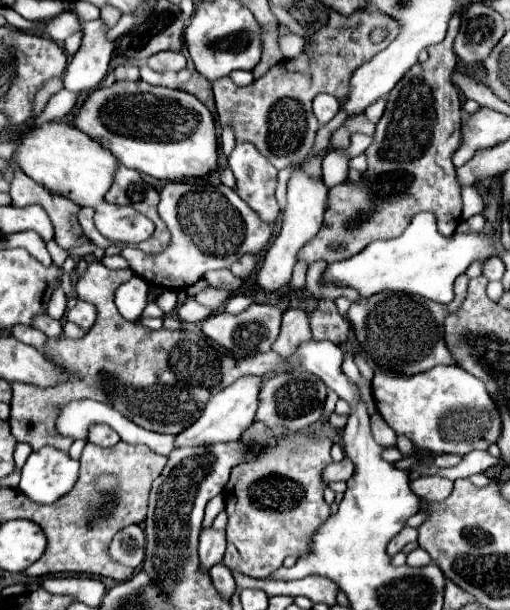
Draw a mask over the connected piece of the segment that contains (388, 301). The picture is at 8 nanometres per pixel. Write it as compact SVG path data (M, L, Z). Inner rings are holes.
M462 274L454 286L454 300L450 304L438 304L420 296L404 294L404 292L380 292L370 296L366 304L350 306L350 322L356 330L356 338L362 350L376 362L376 366L384 372L398 376L412 376L418 372L426 372L438 364L454 364L452 354L444 344L444 318L458 310L458 306L466 298L468 276Z

